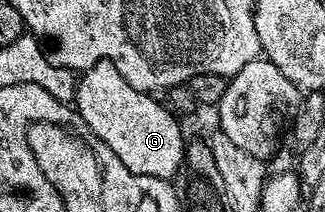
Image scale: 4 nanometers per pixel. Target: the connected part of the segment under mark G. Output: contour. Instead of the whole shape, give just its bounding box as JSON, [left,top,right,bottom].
[75,60,187,181]

